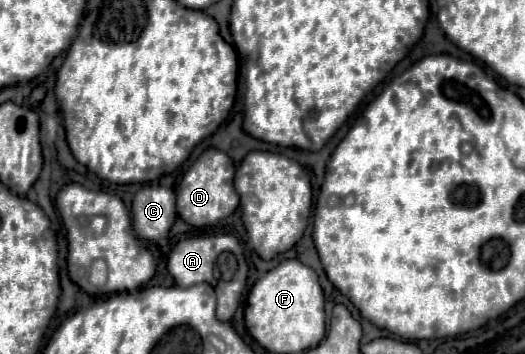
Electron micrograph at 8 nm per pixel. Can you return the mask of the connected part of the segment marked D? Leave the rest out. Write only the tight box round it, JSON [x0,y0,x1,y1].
[177,149,239,227]

